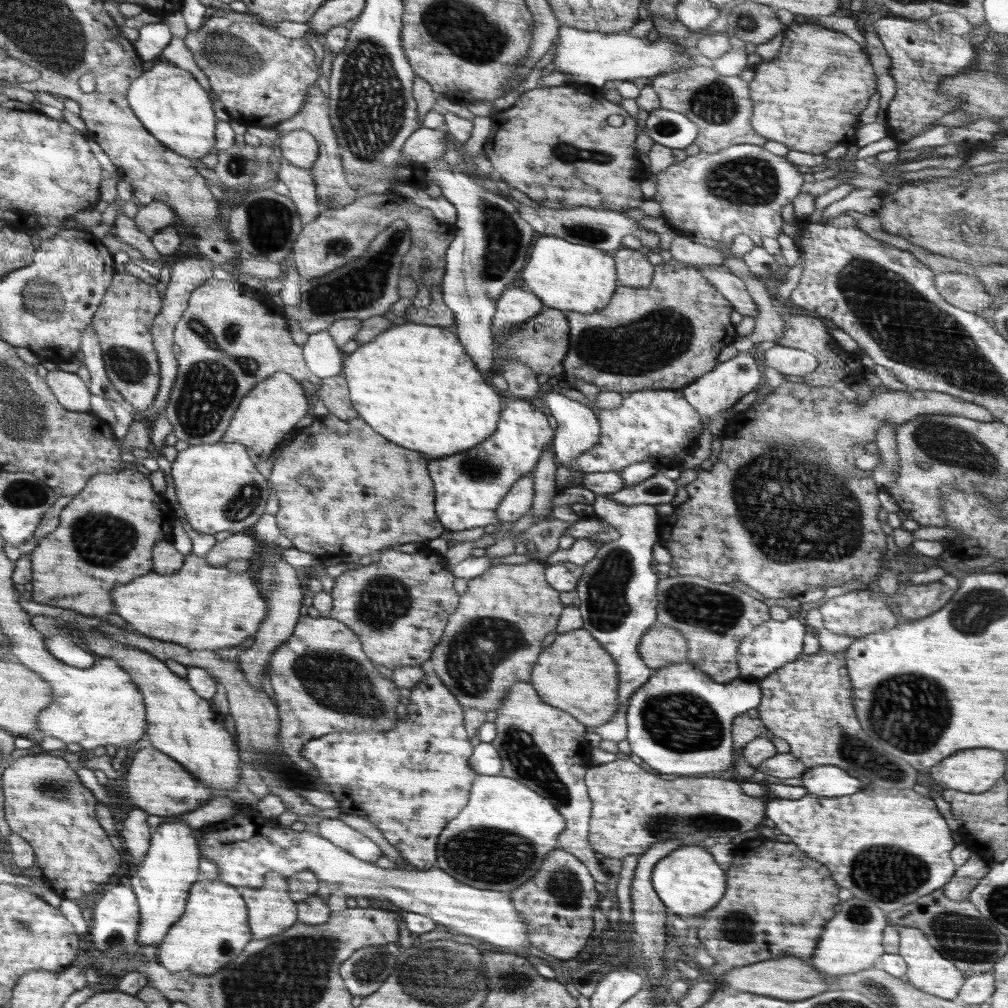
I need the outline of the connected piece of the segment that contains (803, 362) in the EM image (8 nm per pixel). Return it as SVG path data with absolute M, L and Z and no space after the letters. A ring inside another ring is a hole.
M775 345L764 353L764 362L784 375L804 377L816 369L817 358L796 348Z

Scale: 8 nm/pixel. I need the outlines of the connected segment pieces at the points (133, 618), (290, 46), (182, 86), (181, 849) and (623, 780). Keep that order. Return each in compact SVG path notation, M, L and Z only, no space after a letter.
M190 552L184 557L182 568L174 574L146 574L146 578L138 578L126 585L119 585L110 591L115 604L116 614L136 630L164 642L175 642L192 650L216 650L218 648L236 647L255 636L259 626L267 617L269 608L266 598L262 597L254 578L250 573L236 574L225 565L216 566L206 562Z
M230 10L219 12L205 19L199 30L190 30L185 36L185 43L194 54L194 60L204 76L209 80L212 92L224 104L224 110L230 120L240 122L246 127L272 127L276 123L288 120L300 112L307 97L307 90L315 87L318 80L318 66L314 62L314 50L297 38L288 40L276 34L268 25L254 22L247 13Z
M163 59L154 61L154 65L131 85L128 101L145 129L169 150L191 159L201 159L210 154L214 146L216 116L208 92L187 70Z
M166 822L153 829L152 841L148 853L144 860L140 861L136 875L130 877L130 886L138 898L139 911L142 914L140 925L138 925L138 941L145 948L154 944L157 946L165 940L169 930L180 921L182 913L185 912L185 905L188 904L189 893L192 886L198 880L198 862L200 862L200 852L198 852L198 840L192 834L192 828L184 822Z
M616 759L614 762L607 762L606 764L599 764L590 766L585 772L585 784L588 790L590 800L592 800L591 816L589 821L589 843L596 853L601 853L604 857L611 857L616 859L624 859L630 855L640 857L649 846L656 844L656 842L662 842L664 840L686 840L686 838L694 838L696 843L701 843L706 838L728 838L726 842L730 842L734 836L742 834L742 832L748 832L755 827L758 827L766 820L765 810L766 803L762 802L759 797L750 797L744 794L739 785L739 781L736 779L725 780L724 778L711 778L711 777L678 777L676 779L670 779L669 781L660 778L658 775L654 775L647 772L645 769L634 763L631 759L621 760Z

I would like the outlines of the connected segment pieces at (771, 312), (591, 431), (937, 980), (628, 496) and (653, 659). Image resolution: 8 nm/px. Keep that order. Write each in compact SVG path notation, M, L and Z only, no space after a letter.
M726 255L723 265L744 281L752 300L756 303L756 310L758 310L752 334L744 338L737 336L734 347L739 352L749 352L753 346L759 346L762 342L782 339L784 322L780 318L779 309L772 305L772 296L768 293L764 282L752 274L749 266L736 255Z
M559 391L548 392L545 403L558 424L551 445L556 453L555 458L559 460L562 468L571 468L577 457L598 445L601 428L597 414L590 407L584 406L582 402L568 398Z
M918 928L897 929L899 934L899 951L898 954L904 959L907 966L905 972L908 983L918 990L926 991L935 997L945 998L948 1000L956 1000L959 990L964 984L965 978L962 975L963 970L954 962L944 958L922 934Z
M655 474L634 486L624 486L618 492L608 497L618 504L634 506L637 504L664 504L670 503L676 494L678 481L664 477L664 474Z
M658 621L642 635L638 645L642 660L652 670L688 662L688 649L687 640L679 630Z

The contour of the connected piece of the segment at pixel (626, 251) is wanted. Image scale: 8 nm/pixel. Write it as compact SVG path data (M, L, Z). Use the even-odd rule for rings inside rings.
M621 247L612 253L617 270L617 286L646 288L650 286L655 266L647 259L647 255L640 253L638 250Z

